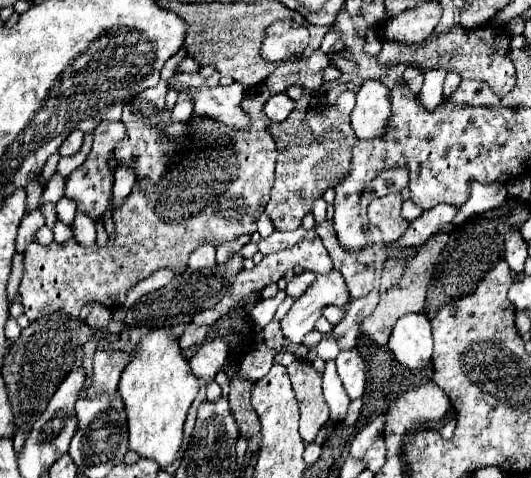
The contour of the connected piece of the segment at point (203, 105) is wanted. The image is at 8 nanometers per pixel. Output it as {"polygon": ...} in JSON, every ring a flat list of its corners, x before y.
{"polygon":[[168,82,168,88,192,96,194,102,194,114,206,114,210,118,216,118,224,124,232,124,234,128,248,130,248,118,240,110,240,100,244,98,244,86,242,84,230,84,230,86,200,86,200,88,178,88]]}

